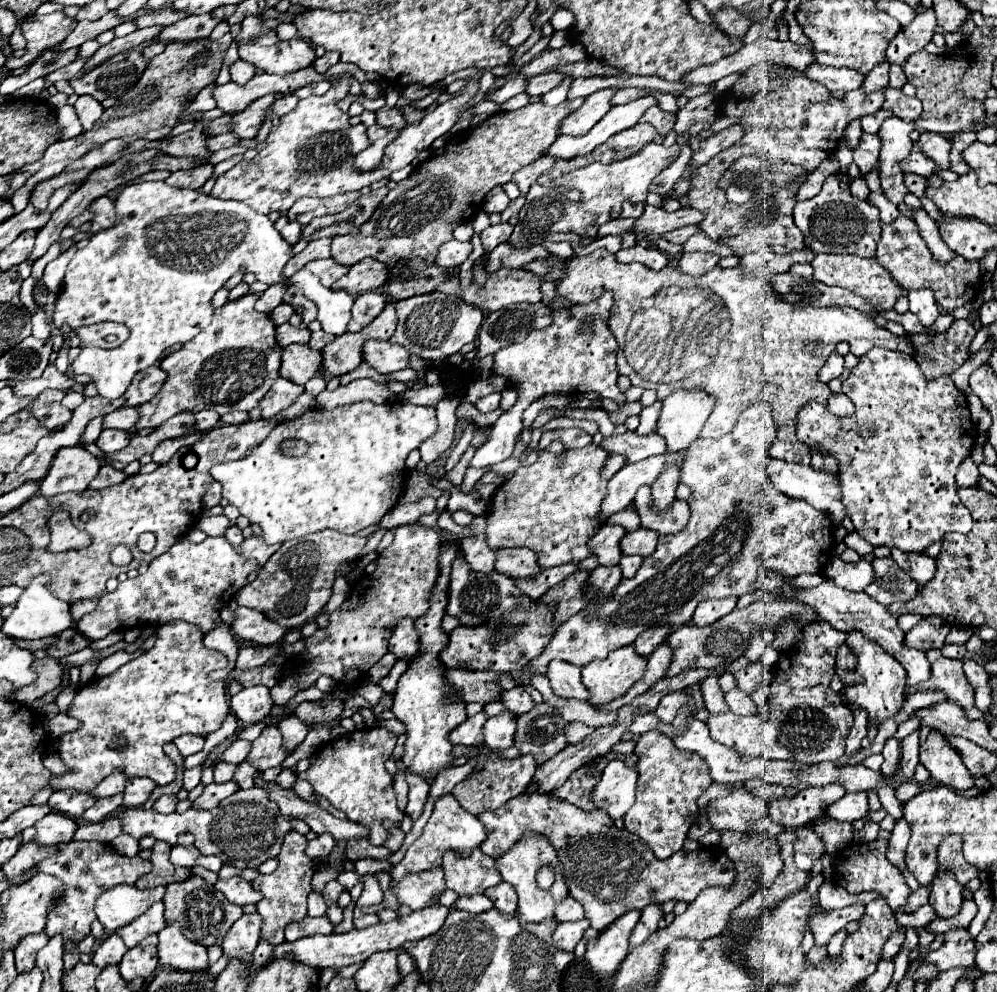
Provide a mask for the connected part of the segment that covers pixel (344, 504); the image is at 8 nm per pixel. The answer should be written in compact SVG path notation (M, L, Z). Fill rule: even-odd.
M363 400L335 410L311 408L293 420L277 424L247 458L213 466L211 476L223 486L223 498L227 498L229 504L241 512L241 516L247 516L251 524L261 526L267 544L283 544L287 540L327 528L345 534L357 534L367 526L379 524L381 518L397 504L405 478L407 454L419 448L419 444L435 434L435 430L437 418L433 406L397 402L375 404ZM285 440L305 440L309 444L307 454L285 456L281 452L281 444Z

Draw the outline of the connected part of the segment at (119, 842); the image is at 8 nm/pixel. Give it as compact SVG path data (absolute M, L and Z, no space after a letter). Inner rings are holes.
M122 833L112 841L112 846L124 856L132 858L138 854L139 843L128 834Z

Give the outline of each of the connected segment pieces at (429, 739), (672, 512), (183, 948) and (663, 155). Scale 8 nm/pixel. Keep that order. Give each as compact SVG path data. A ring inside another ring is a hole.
M445 542L441 546L441 572L437 578L437 584L433 588L433 596L429 596L429 612L419 616L415 620L415 628L419 634L419 654L409 662L407 672L399 678L397 690L393 694L393 706L391 712L399 722L405 724L407 730L407 742L405 742L405 754L403 754L403 764L409 766L409 770L425 776L427 772L435 770L441 772L447 768L451 756L451 742L449 742L449 732L459 726L465 718L465 702L457 692L453 692L453 686L445 680L445 666L439 660L439 652L449 644L449 634L443 632L441 628L441 618L445 616L447 608L447 590L449 590L449 572L453 560L461 554L461 548L457 542ZM427 672L429 678L435 684L427 684Z
M641 486L633 500L643 528L651 529L660 535L676 534L687 525L690 518L686 501L676 499L665 511L653 510L653 498L649 486Z
M169 924L159 934L159 962L165 968L181 970L181 972L199 972L207 970L207 948L195 942L189 942L181 930L179 924Z
M647 144L639 154L635 154L633 158L627 158L623 162L615 162L615 164L601 164L601 162L593 162L585 168L573 170L565 176L561 176L559 180L555 180L557 186L565 186L565 188L575 188L583 194L581 202L569 202L561 192L557 192L555 188L545 188L541 184L533 184L531 190L525 196L525 206L519 212L519 222L509 238L509 244L515 248L527 248L527 246L537 246L541 242L545 242L545 234L547 232L575 232L577 236L591 236L595 238L597 230L601 224L611 222L613 218L619 216L623 202L631 202L631 204L639 204L645 202L647 198L647 188L651 184L651 180L669 166L671 158L679 156L681 146L675 144L671 148L665 148L663 144Z

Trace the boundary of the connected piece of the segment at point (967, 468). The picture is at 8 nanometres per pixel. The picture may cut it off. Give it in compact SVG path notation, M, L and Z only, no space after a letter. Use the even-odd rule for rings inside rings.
M967 458L967 460L959 466L957 484L959 484L959 486L965 486L965 488L969 488L969 486L975 488L975 486L979 484L979 470L977 470L977 464L975 464L971 458Z

